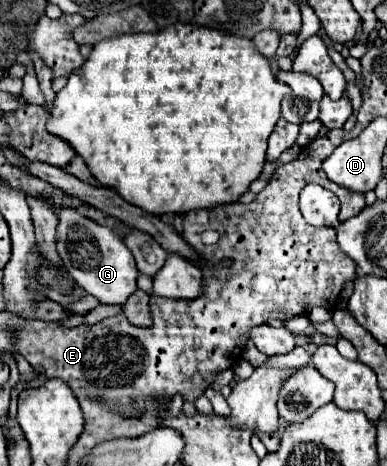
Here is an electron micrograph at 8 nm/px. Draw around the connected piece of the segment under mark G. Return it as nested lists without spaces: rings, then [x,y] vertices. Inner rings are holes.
[[[59,208],[57,216],[57,254],[63,260],[69,276],[99,302],[123,306],[127,302],[127,296],[131,296],[131,292],[135,292],[137,288],[137,266],[131,250],[113,232],[113,228],[107,228],[83,216],[77,208]],[[79,232],[83,232],[83,236],[79,236]]]

